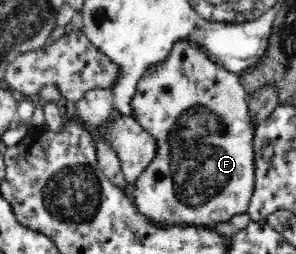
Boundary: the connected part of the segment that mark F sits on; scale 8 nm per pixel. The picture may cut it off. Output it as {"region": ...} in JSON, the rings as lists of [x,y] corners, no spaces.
{"region":[[[178,39],[169,50],[169,55],[155,66],[148,67],[137,82],[135,93],[130,99],[130,108],[132,116],[149,135],[153,136],[156,143],[156,154],[151,163],[144,169],[143,174],[133,183],[135,191],[135,206],[137,212],[147,220],[147,224],[154,227],[203,227],[209,231],[215,231],[217,227],[229,222],[235,215],[240,215],[248,211],[250,199],[253,196],[256,187],[255,173],[255,146],[253,141],[255,137],[255,120],[249,112],[249,93],[245,86],[241,84],[241,74],[235,71],[229,71],[225,66],[209,58],[209,51],[203,49],[197,42],[191,39]]]}

